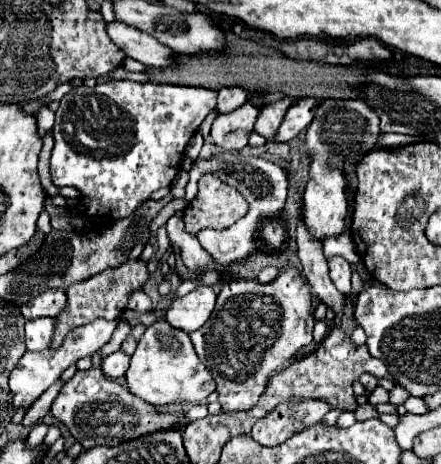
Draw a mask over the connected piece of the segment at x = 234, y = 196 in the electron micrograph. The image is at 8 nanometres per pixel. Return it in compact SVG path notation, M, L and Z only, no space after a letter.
M205 173L199 179L199 193L185 209L185 229L197 235L201 229L225 229L247 213L243 195L223 183L215 173Z

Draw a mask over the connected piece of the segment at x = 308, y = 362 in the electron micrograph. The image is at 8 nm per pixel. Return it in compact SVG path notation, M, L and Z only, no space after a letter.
M333 325L329 335L317 345L317 349L311 355L291 363L287 369L283 369L283 371L279 371L277 375L271 377L271 381L267 385L267 391L263 393L261 401L255 405L255 409L245 413L243 419L257 421L265 413L269 413L277 403L287 401L287 399L301 399L301 397L329 399L333 403L333 407L345 407L347 411L355 411L357 401L355 401L351 385L353 385L353 381L359 379L359 375L363 371L371 373L375 377L391 377L387 367L379 359L369 355L369 349L365 345L363 347L355 345L347 333L343 333L341 329L337 329L337 325Z

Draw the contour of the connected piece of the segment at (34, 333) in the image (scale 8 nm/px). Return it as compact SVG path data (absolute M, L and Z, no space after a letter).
M31 319L25 323L25 343L29 351L45 351L51 347L53 331L57 331L55 319Z

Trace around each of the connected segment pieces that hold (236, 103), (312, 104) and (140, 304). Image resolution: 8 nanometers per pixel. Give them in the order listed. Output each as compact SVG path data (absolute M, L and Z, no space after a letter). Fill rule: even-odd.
M221 87L219 91L219 101L217 101L217 111L219 113L229 113L237 107L241 107L247 101L247 91L241 87Z
M303 97L293 101L293 105L289 107L275 139L277 143L289 143L293 137L297 137L315 117L315 107L317 107L317 99L313 97Z
M133 291L131 293L131 301L129 301L131 305L129 305L129 309L135 309L135 311L141 311L141 313L145 313L145 311L151 311L153 309L153 303L151 303L151 299L143 293L143 291Z

